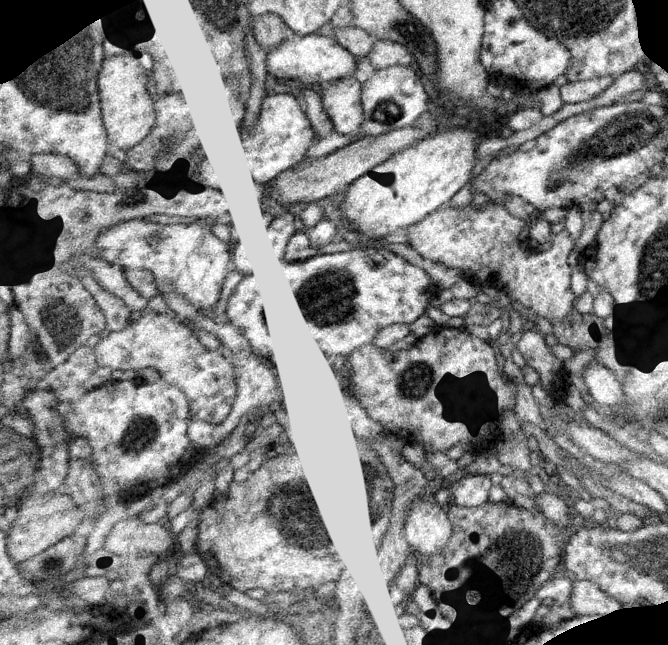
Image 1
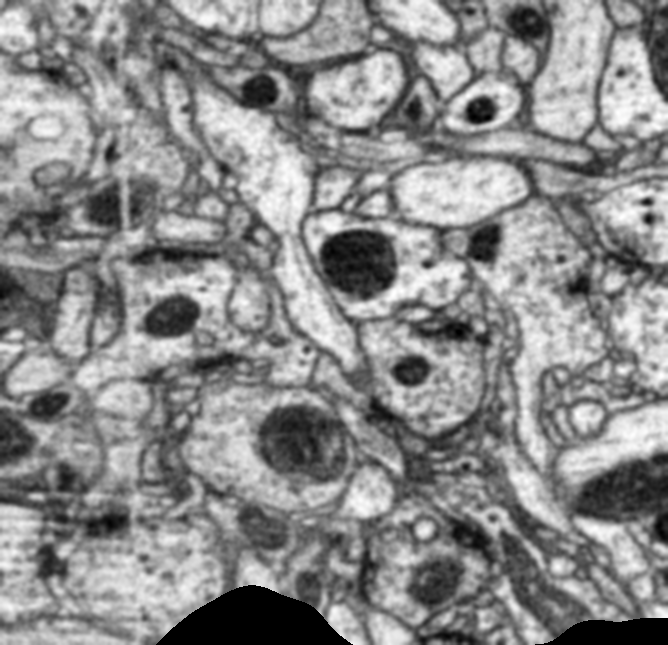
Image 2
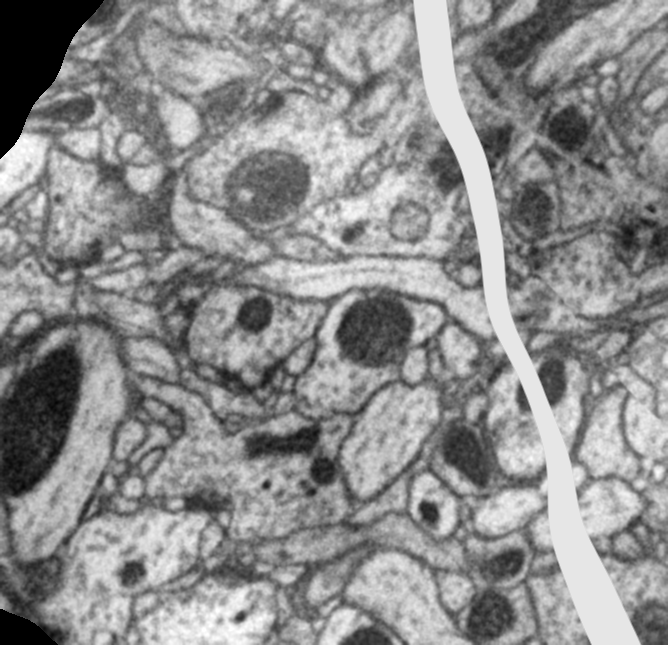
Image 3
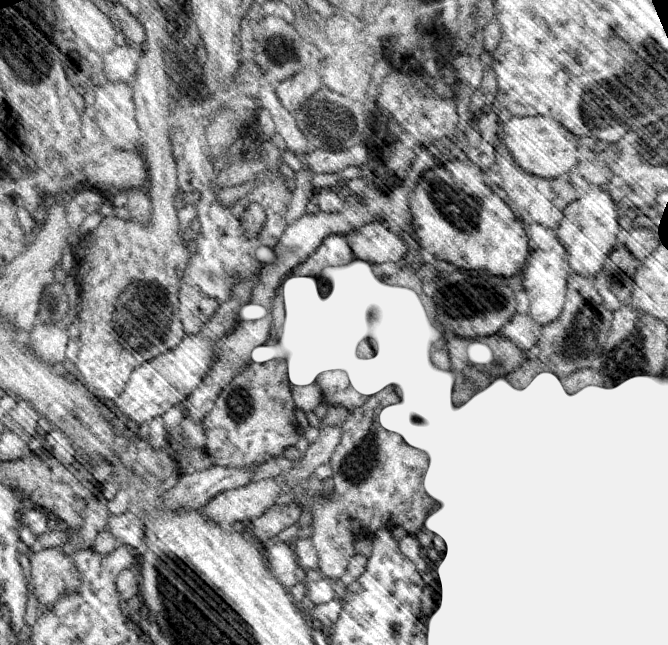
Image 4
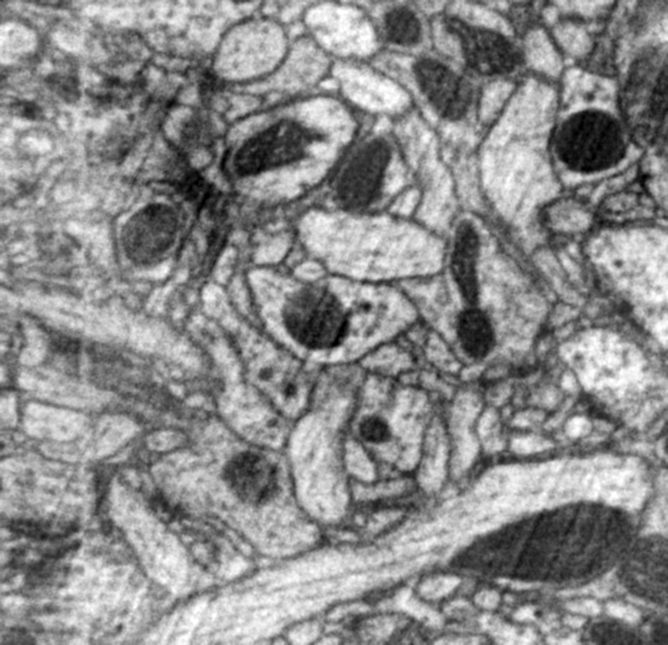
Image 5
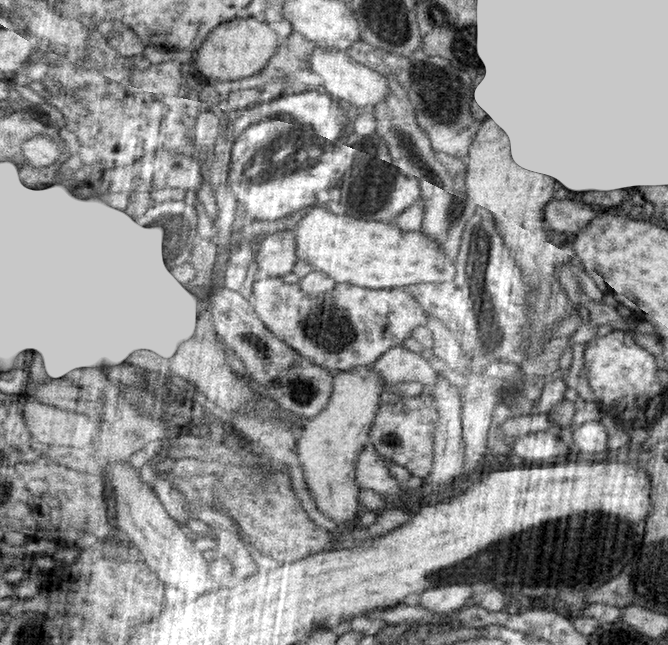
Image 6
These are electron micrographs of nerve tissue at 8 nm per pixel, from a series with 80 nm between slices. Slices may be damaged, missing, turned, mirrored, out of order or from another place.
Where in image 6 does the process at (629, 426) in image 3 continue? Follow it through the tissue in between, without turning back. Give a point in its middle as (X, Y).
(239, 50)

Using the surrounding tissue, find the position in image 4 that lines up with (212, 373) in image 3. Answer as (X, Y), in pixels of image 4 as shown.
(268, 466)

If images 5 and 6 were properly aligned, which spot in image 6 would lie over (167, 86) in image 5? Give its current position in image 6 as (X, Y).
(155, 81)

